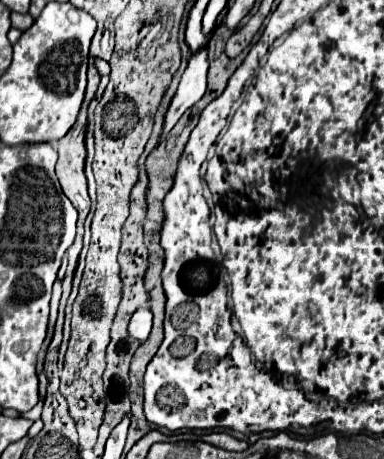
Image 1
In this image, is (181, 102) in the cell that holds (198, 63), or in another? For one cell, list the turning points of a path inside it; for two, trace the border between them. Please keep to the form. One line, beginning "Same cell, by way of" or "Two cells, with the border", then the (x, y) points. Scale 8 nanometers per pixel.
Same cell, by way of (192, 83)

